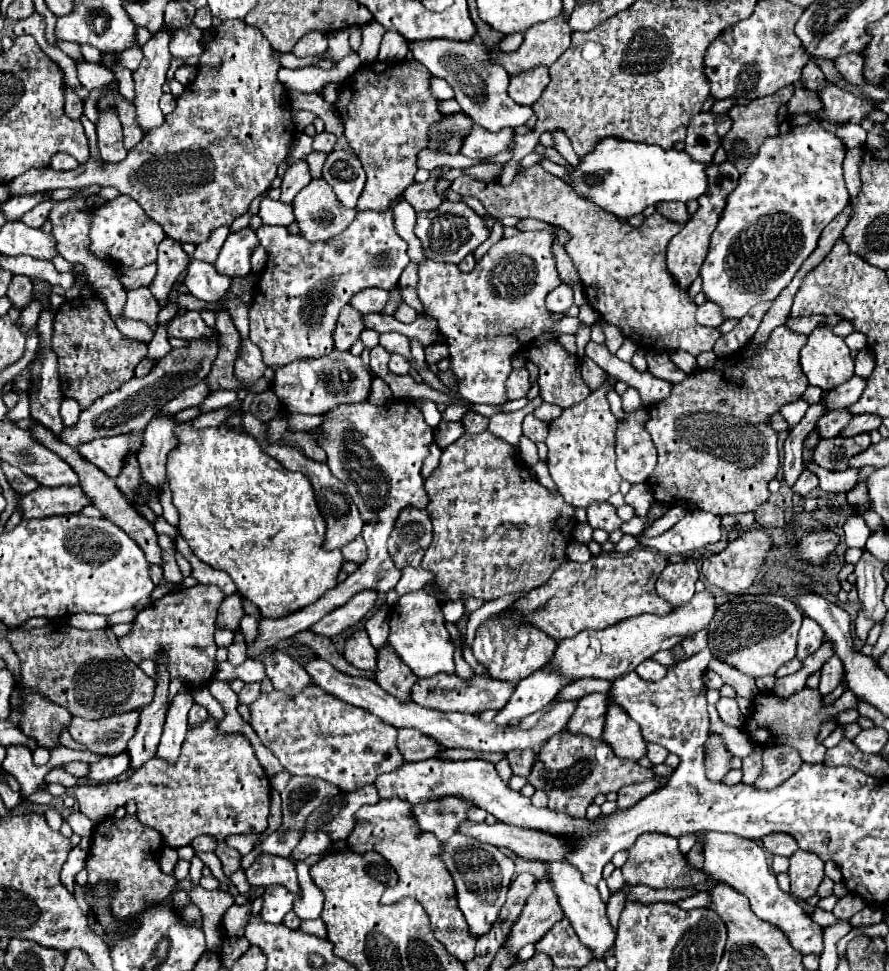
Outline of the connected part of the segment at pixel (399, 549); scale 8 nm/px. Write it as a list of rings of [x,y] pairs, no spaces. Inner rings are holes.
[[[407,507],[399,513],[399,519],[387,541],[389,555],[399,569],[419,567],[421,559],[433,539],[431,519],[425,509]]]

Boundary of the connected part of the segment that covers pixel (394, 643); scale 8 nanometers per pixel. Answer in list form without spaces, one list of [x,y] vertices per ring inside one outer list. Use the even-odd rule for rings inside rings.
[[[427,591],[407,593],[399,599],[393,607],[395,613],[391,617],[391,635],[387,645],[403,659],[403,663],[417,675],[417,677],[433,677],[437,673],[455,673],[453,661],[453,641],[445,629],[445,617],[441,611],[439,599],[429,595]]]

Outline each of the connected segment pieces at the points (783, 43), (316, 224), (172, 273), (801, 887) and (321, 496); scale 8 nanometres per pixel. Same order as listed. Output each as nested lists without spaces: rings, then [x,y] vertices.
[[[789,3],[789,11],[783,11],[783,17],[769,17],[769,21],[739,21],[731,29],[725,29],[705,51],[703,67],[707,81],[711,85],[713,99],[759,99],[777,93],[785,85],[793,85],[801,77],[801,69],[807,65],[807,55],[799,47],[799,39],[795,39],[793,27],[803,13],[801,7]]]
[[[321,177],[313,179],[293,203],[295,219],[309,241],[323,241],[339,235],[355,219],[357,211],[347,209],[335,197],[331,185]]]
[[[169,237],[161,241],[159,259],[157,259],[157,275],[149,285],[149,289],[161,309],[167,305],[175,277],[187,267],[187,263],[189,263],[189,255],[181,249],[179,241],[169,239]]]
[[[797,849],[791,855],[791,865],[787,873],[791,877],[791,895],[807,899],[817,893],[817,887],[823,879],[823,861],[815,853]]]
[[[263,441],[261,449],[263,449],[263,453],[267,453],[275,461],[279,461],[285,469],[299,471],[299,473],[303,473],[311,481],[311,485],[315,489],[315,495],[317,495],[319,511],[321,511],[323,519],[327,521],[327,535],[325,535],[325,545],[323,545],[325,549],[329,549],[329,551],[343,549],[347,543],[351,543],[355,537],[361,535],[361,531],[363,531],[363,519],[361,519],[355,503],[351,503],[351,497],[349,497],[345,485],[329,471],[329,467],[325,463],[317,463],[317,461],[305,457],[303,453],[295,451],[293,447],[287,447],[287,445],[271,445],[271,443]]]

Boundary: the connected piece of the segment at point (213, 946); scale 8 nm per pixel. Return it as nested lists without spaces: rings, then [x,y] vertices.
[[[203,887],[191,889],[189,897],[195,903],[195,907],[199,907],[199,911],[201,911],[207,951],[215,952],[223,945],[223,939],[216,932],[216,926],[222,920],[227,907],[231,907],[235,899],[231,893],[207,891]]]

